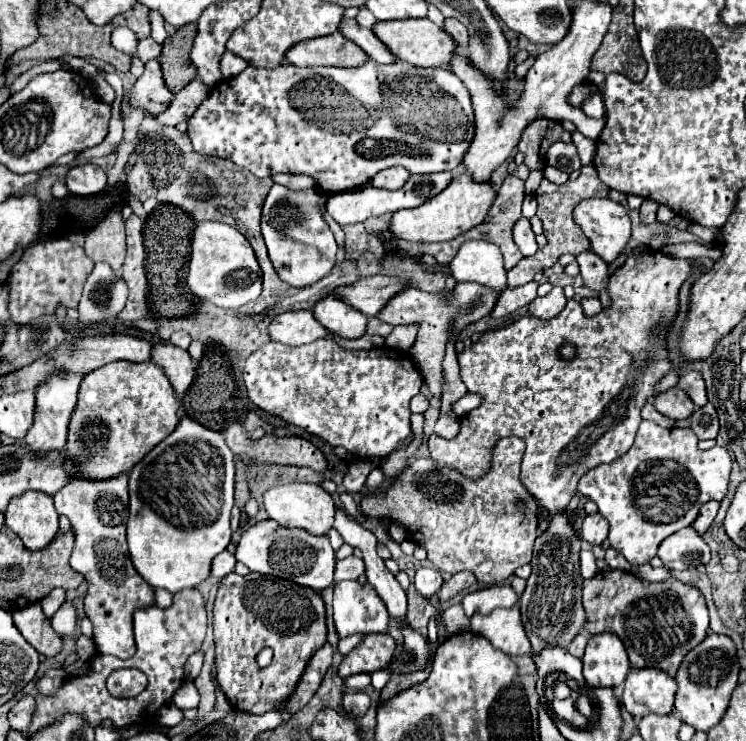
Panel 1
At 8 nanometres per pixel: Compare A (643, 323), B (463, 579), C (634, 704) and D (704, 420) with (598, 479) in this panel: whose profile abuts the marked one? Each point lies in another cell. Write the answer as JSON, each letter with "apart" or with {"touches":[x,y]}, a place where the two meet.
{"A":{"touches":[613,459]},"B":"apart","C":"apart","D":{"touches":[694,434]}}

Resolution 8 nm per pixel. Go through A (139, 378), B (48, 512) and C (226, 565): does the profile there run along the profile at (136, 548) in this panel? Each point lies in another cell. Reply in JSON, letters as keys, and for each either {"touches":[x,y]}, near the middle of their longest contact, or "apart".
{"A":{"touches":[155,445]},"B":"apart","C":{"touches":[215,557]}}

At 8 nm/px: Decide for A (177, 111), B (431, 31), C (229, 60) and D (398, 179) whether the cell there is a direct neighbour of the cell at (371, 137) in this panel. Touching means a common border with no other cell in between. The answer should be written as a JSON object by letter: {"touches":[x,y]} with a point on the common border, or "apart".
{"A":{"touches":[199,105]},"B":{"touches":[422,66]},"C":{"touches":[237,73]},"D":{"touches":[390,167]}}

